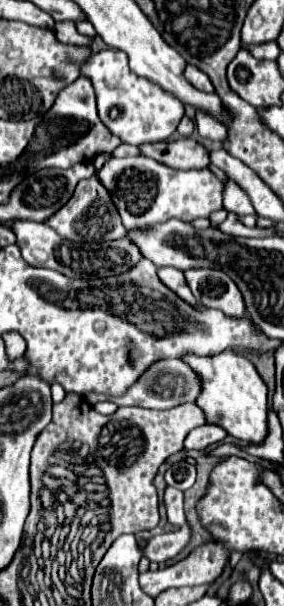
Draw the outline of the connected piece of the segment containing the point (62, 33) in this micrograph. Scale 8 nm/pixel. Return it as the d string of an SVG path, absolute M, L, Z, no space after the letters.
M73 21L55 23L55 35L57 35L57 39L61 43L75 43L75 45L91 45L93 43L93 37L87 37L87 35L77 33Z

